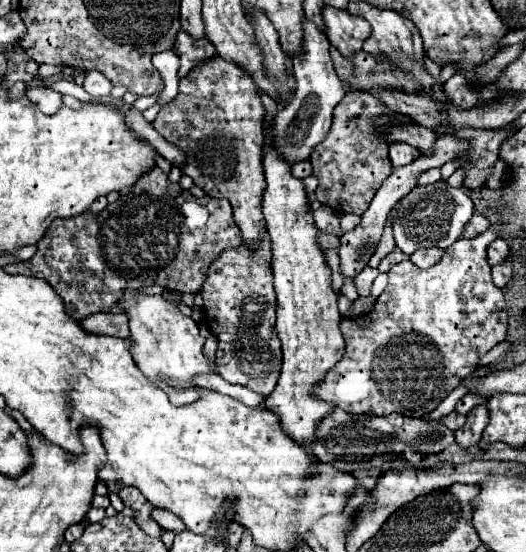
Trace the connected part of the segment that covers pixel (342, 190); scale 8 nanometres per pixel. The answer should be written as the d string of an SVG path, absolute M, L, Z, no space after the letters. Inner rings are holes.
M367 92L345 94L333 112L333 124L327 138L311 152L313 174L319 178L319 188L315 194L323 206L333 208L335 212L351 212L359 216L369 208L375 192L391 174L391 162L387 156L389 144L373 132L373 126L397 122L399 118L411 120L405 116L389 116L381 100L373 98ZM379 110L383 114L379 114Z

